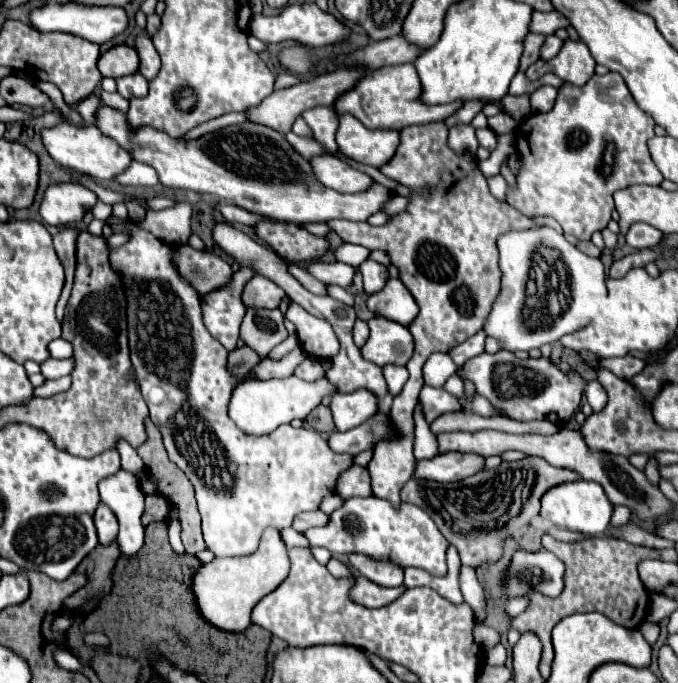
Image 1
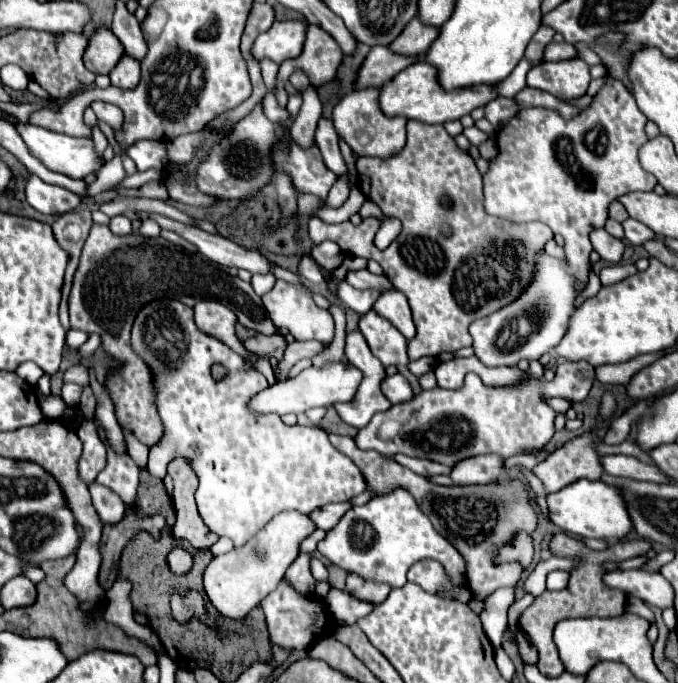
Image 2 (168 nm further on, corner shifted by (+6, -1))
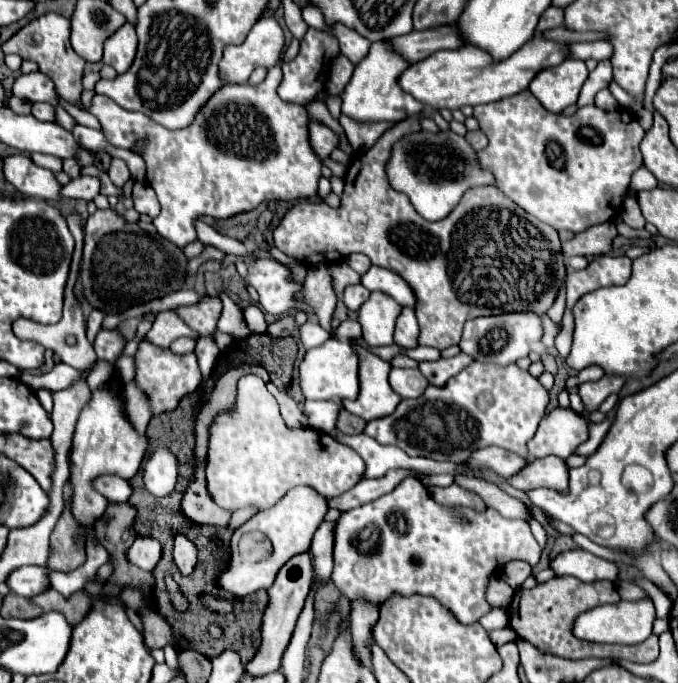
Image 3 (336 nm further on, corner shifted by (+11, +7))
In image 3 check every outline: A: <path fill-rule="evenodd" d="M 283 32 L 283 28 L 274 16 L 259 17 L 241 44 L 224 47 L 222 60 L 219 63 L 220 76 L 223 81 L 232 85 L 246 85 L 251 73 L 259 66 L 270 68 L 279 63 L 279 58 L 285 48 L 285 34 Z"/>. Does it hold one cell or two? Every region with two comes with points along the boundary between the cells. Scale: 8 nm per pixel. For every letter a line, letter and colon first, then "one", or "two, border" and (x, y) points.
A: one

